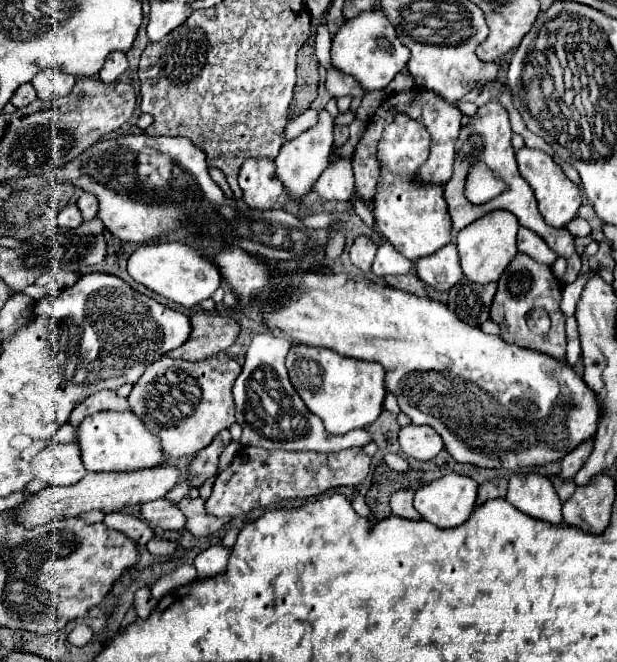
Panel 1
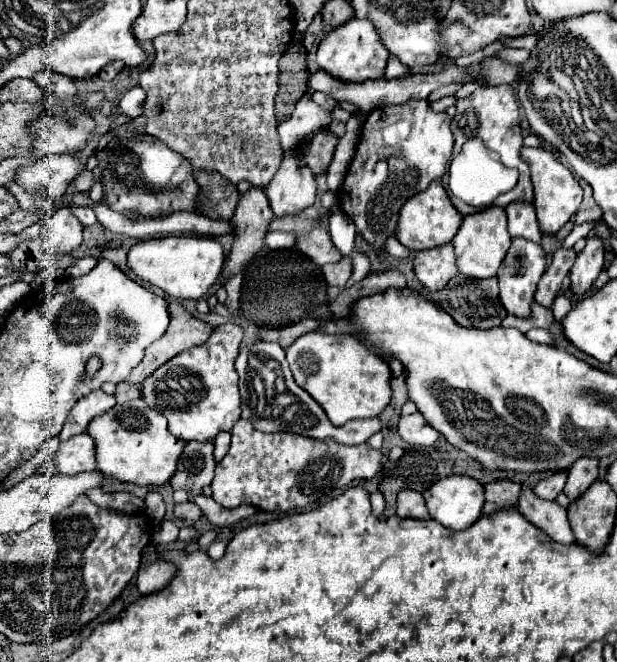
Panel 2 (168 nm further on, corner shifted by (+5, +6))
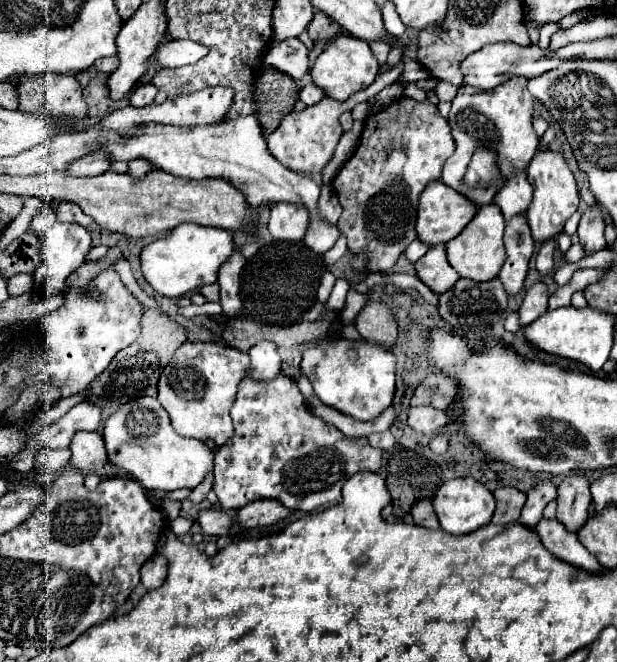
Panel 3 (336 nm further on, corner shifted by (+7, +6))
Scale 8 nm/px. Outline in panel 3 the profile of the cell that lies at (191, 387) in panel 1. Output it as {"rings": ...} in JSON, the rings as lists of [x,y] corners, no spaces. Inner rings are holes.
{"rings":[[[214,341],[184,343],[176,351],[170,365],[164,367],[160,381],[158,381],[158,399],[160,399],[162,407],[168,411],[176,433],[180,433],[184,437],[196,437],[202,441],[206,441],[210,437],[216,443],[216,447],[224,445],[228,435],[232,435],[232,431],[234,431],[232,419],[230,419],[230,407],[232,407],[236,387],[246,377],[246,371],[252,371],[252,363],[250,363],[250,357],[242,351],[228,349],[228,347],[224,347],[224,343],[214,343]]]}

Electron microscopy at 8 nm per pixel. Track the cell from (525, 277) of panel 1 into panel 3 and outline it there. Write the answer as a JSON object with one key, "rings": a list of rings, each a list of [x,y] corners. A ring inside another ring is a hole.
{"rings":[[[516,215],[510,221],[506,221],[504,245],[506,245],[508,257],[498,277],[504,283],[504,289],[508,293],[518,293],[522,289],[522,283],[528,271],[528,261],[534,253],[534,241],[524,215]]]}

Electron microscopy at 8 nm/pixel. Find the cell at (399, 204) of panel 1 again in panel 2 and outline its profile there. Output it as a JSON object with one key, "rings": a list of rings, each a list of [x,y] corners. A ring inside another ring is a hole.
{"rings":[[[440,181],[430,183],[430,187],[412,199],[408,199],[400,213],[398,213],[398,227],[396,227],[396,239],[410,251],[422,251],[422,249],[432,249],[446,245],[454,239],[458,227],[462,223],[462,215],[454,211],[448,193],[444,191]]]}

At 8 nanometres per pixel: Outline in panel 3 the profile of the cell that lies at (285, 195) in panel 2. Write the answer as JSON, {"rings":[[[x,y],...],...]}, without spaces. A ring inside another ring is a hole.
{"rings":[[[274,203],[270,209],[268,229],[278,241],[302,241],[308,229],[308,211],[288,203]]]}

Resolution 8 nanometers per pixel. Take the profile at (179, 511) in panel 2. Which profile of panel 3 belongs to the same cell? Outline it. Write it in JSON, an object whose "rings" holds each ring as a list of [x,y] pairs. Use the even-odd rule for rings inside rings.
{"rings":[[[206,509],[206,511],[200,511],[198,523],[200,523],[204,535],[220,537],[230,531],[230,527],[234,525],[234,519],[228,513],[224,513],[222,509]]]}

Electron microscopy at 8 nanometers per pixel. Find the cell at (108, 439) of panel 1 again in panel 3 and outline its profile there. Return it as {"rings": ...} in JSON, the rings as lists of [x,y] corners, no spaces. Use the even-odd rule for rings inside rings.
{"rings":[[[142,397],[120,407],[104,425],[104,441],[110,463],[124,469],[146,489],[194,489],[214,471],[214,449],[200,439],[178,435],[156,397]]]}

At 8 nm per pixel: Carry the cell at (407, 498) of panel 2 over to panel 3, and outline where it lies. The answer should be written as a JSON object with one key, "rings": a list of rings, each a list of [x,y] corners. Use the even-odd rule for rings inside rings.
{"rings":[[[422,499],[420,503],[416,503],[416,507],[412,507],[410,515],[412,515],[414,523],[420,525],[420,527],[440,529],[440,523],[436,519],[436,513],[434,513],[434,507],[432,507],[432,501],[430,499]]]}

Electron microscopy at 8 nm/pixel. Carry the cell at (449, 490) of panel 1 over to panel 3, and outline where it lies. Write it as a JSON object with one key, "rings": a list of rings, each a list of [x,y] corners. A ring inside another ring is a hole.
{"rings":[[[466,477],[466,479],[452,479],[448,483],[444,483],[434,499],[434,511],[440,519],[440,527],[450,533],[450,535],[460,535],[460,533],[472,533],[484,525],[488,525],[492,521],[492,513],[496,509],[496,503],[494,503],[494,495],[492,491],[488,491],[482,483],[478,483],[476,479],[472,477]]]}

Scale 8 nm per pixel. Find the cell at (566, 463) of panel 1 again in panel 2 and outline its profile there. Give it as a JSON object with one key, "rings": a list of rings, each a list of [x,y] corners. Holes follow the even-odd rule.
{"rings":[[[556,471],[556,473],[552,473],[550,477],[542,479],[542,481],[534,487],[536,495],[542,497],[542,499],[556,499],[556,495],[558,495],[558,493],[564,489],[564,485],[566,485],[566,477],[568,477],[566,471]]]}

